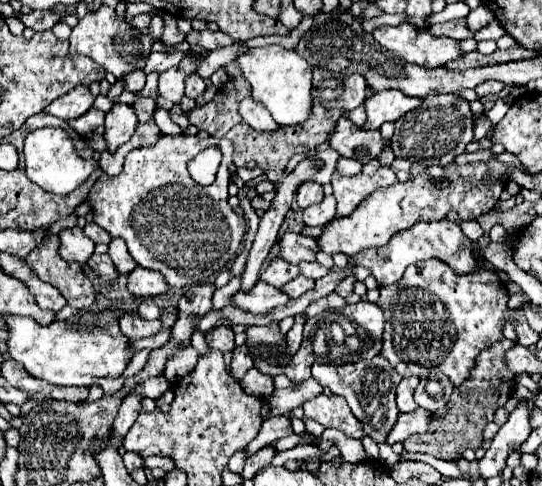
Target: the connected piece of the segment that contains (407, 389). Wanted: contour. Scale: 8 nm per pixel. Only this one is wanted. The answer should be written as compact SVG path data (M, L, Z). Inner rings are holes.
M409 377L409 379L401 379L401 383L397 385L397 407L401 413L409 413L417 409L417 403L413 401L413 391L417 383L419 383L417 377Z

